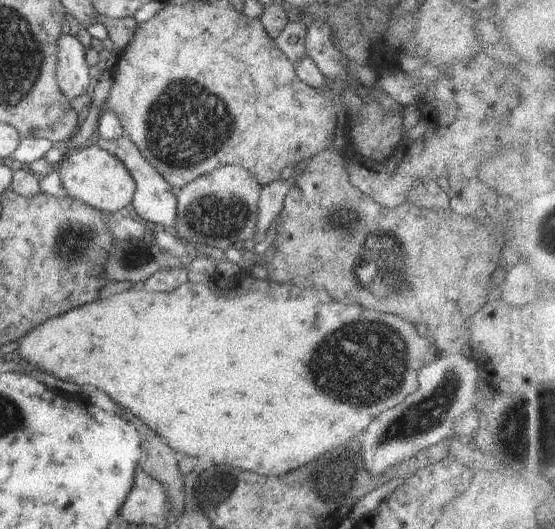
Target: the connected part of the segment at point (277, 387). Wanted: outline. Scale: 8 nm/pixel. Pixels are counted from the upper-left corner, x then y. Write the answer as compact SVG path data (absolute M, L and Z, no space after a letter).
M215 275L210 282L194 284L188 281L172 292L151 293L146 289L127 291L110 295L104 299L98 299L91 303L83 304L78 308L72 308L60 316L48 318L46 322L34 326L26 336L18 338L19 355L23 361L36 364L40 369L54 374L61 380L72 380L80 386L94 386L118 405L130 410L134 416L138 416L152 432L156 432L162 440L171 446L179 457L206 456L210 454L218 464L236 466L242 470L250 470L264 476L280 476L282 472L296 470L318 456L344 446L354 438L356 434L364 432L366 426L378 418L384 410L398 406L398 400L404 400L410 392L416 392L418 388L418 370L434 362L441 353L434 346L432 338L424 340L418 336L412 324L404 322L398 316L392 314L378 314L372 310L364 310L360 306L346 306L340 304L324 289L299 287L293 284L274 283L274 296L268 292L262 284L262 288L256 290L242 290L242 286L234 279L225 279Z

